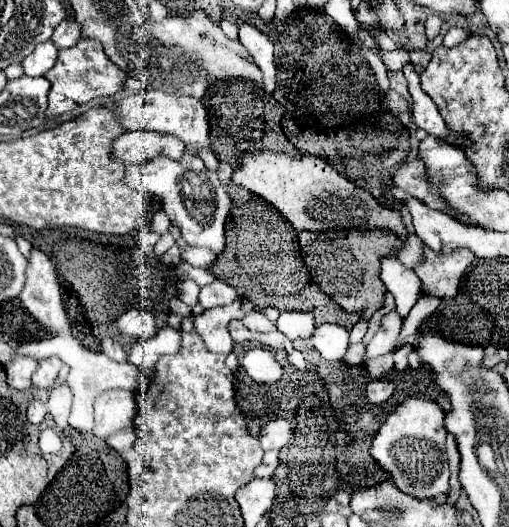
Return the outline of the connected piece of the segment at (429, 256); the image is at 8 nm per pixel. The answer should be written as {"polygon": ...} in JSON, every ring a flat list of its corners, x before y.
{"polygon":[[424,247,426,263,416,267,416,275,422,281,422,291,436,297,454,297,460,277,474,259,470,251,456,249,452,255,436,255]]}

